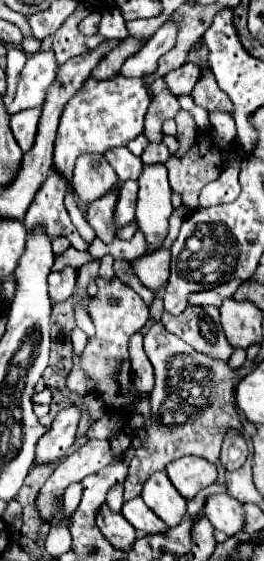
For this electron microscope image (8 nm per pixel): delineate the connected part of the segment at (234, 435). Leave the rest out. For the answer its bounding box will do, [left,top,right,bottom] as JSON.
[220,430,248,470]

